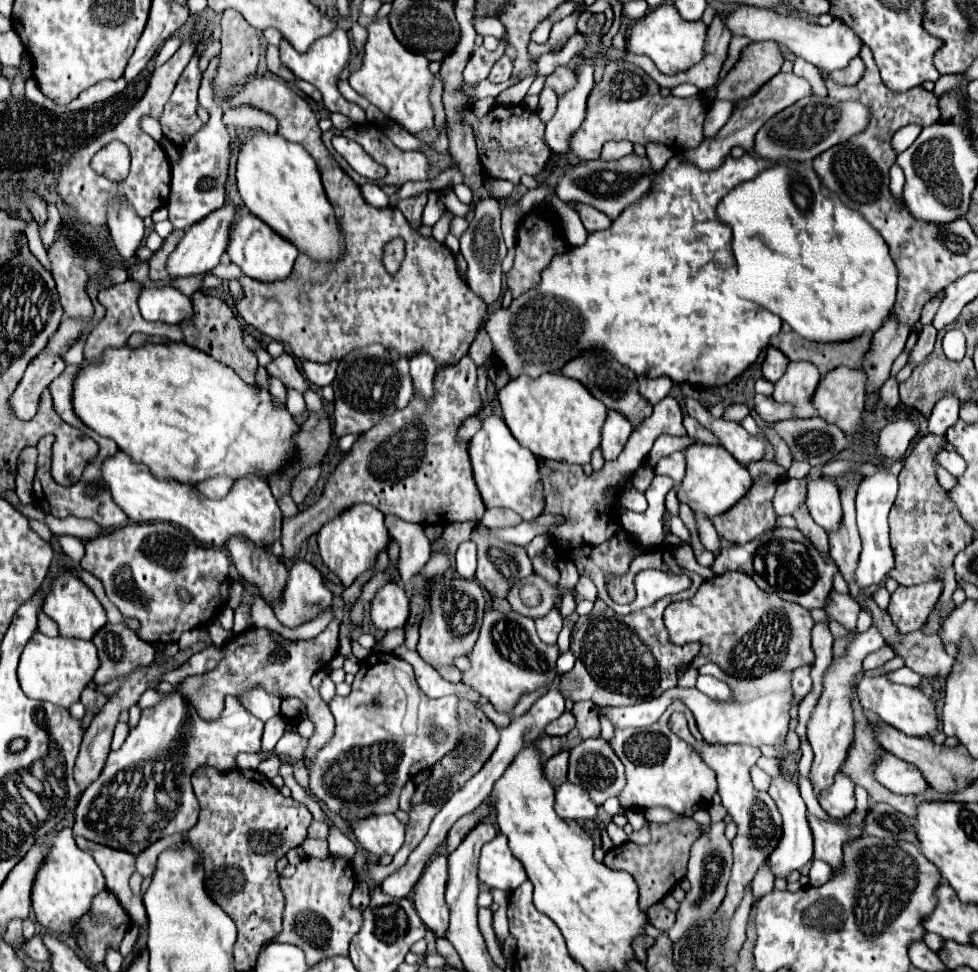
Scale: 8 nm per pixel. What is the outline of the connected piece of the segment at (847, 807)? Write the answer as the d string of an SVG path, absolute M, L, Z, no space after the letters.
M838 772L834 784L822 790L820 806L830 818L844 818L854 808L854 782L844 772Z

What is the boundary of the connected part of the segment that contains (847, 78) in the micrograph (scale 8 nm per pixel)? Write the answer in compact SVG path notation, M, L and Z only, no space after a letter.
M854 58L850 62L850 68L830 72L830 80L834 80L836 84L842 84L842 86L850 86L850 84L856 84L862 78L862 72L864 72L862 60L860 58Z

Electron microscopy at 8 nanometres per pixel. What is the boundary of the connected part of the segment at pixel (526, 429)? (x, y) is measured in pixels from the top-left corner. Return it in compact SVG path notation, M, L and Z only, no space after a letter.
M550 372L536 380L518 376L498 390L498 402L512 436L540 458L582 466L590 462L592 450L600 446L600 430L608 410L600 400L594 400L578 380Z

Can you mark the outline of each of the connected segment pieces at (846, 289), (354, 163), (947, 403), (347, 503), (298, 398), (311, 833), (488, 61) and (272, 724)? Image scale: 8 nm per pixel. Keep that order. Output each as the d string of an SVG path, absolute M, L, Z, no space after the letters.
M782 160L778 164L778 168L768 168L762 170L754 180L742 182L738 184L734 190L730 190L724 200L718 206L718 216L722 216L722 220L726 224L732 226L734 238L732 238L732 250L734 252L716 252L716 262L726 264L728 256L734 256L734 268L728 268L724 274L724 280L727 283L735 283L732 288L737 292L737 296L742 299L750 300L760 304L762 308L774 312L776 316L780 316L784 322L790 324L790 328L800 334L802 338L808 338L812 342L842 342L842 340L850 340L850 336L860 336L864 332L876 332L884 320L890 316L894 300L896 300L896 284L898 284L898 276L896 276L896 266L894 260L888 254L888 246L882 240L882 236L862 218L860 212L854 212L850 208L846 208L838 196L834 196L834 192L830 192L820 178L816 176L816 172L806 166L804 162L792 162L792 160Z
M334 136L332 146L360 176L366 176L370 180L382 180L386 176L386 168L374 162L358 142L344 136Z
M942 398L936 406L932 416L928 418L928 430L932 434L944 436L948 428L958 422L958 400L956 398Z
M464 356L456 366L438 368L434 388L436 396L432 402L414 396L406 408L384 416L370 432L364 432L328 478L322 498L298 516L284 520L284 552L280 556L284 562L296 560L304 540L354 504L372 504L384 516L394 514L422 526L446 526L466 520L478 522L482 518L486 508L472 476L468 442L456 440L460 424L482 408L472 358Z
M288 388L288 390L286 390L286 408L288 408L296 418L302 416L302 412L304 412L304 408L306 408L302 394L298 394L294 388Z
M312 822L310 828L308 828L308 838L322 838L326 840L328 838L328 826L324 822Z
M500 42L500 48L496 52L488 52L486 48L476 48L466 70L464 70L464 82L470 86L476 86L478 82L482 82L484 78L488 78L490 68L494 66L494 62L504 54L506 42Z
M274 716L266 722L264 726L264 736L262 736L262 750L274 750L276 742L284 736L286 732L286 722L282 716Z

